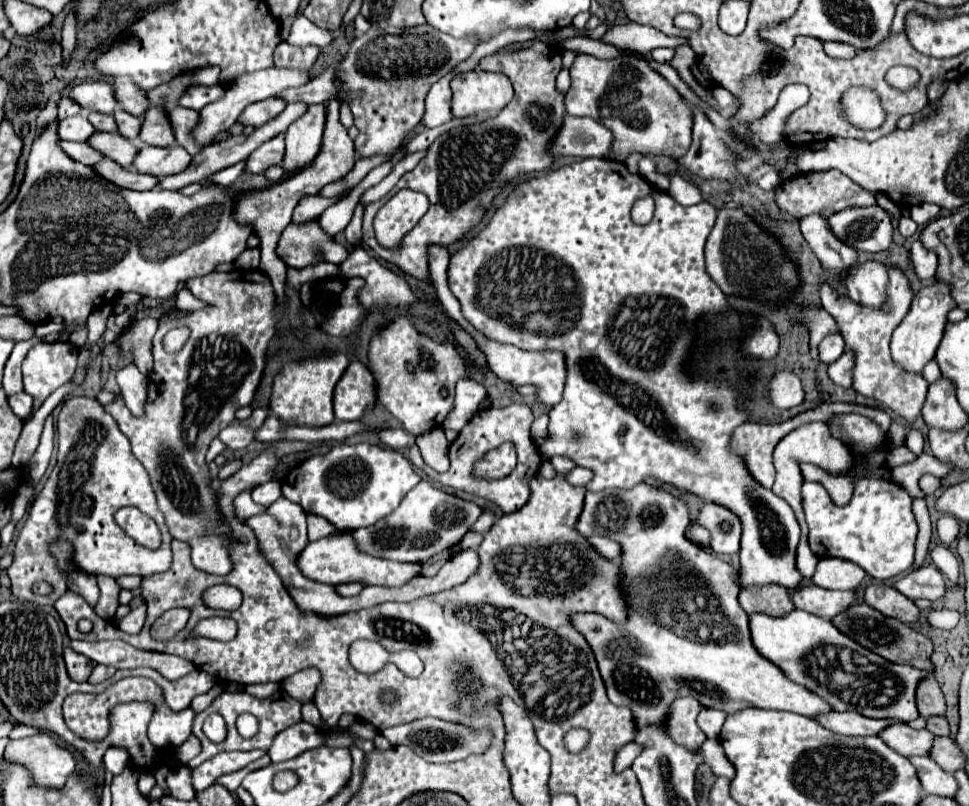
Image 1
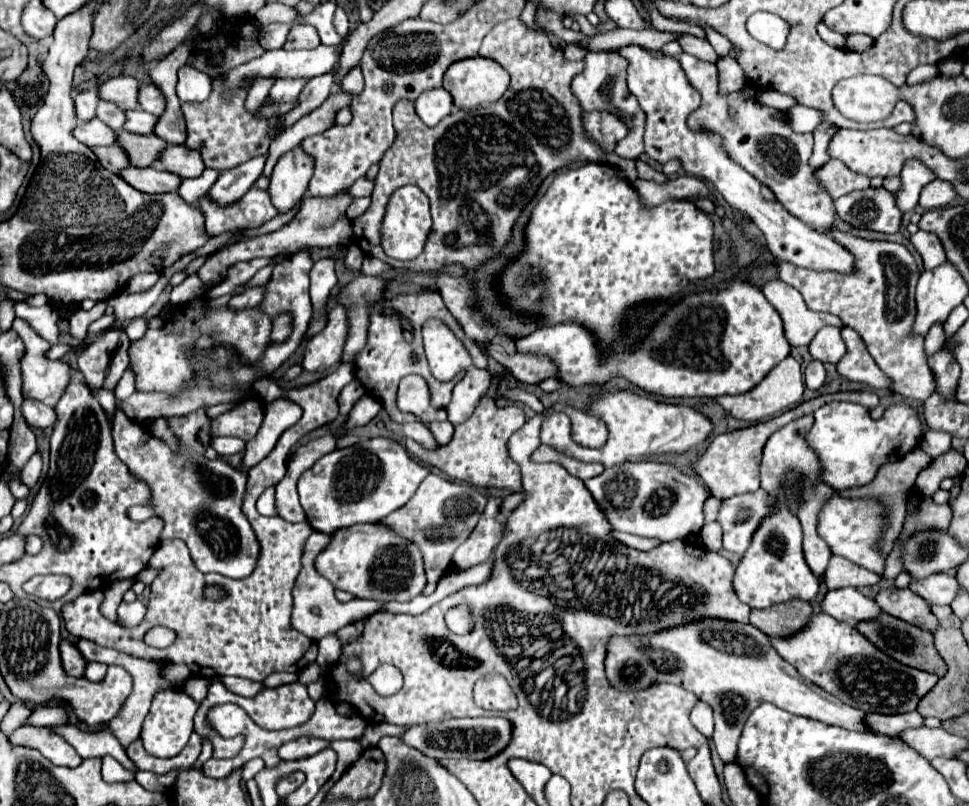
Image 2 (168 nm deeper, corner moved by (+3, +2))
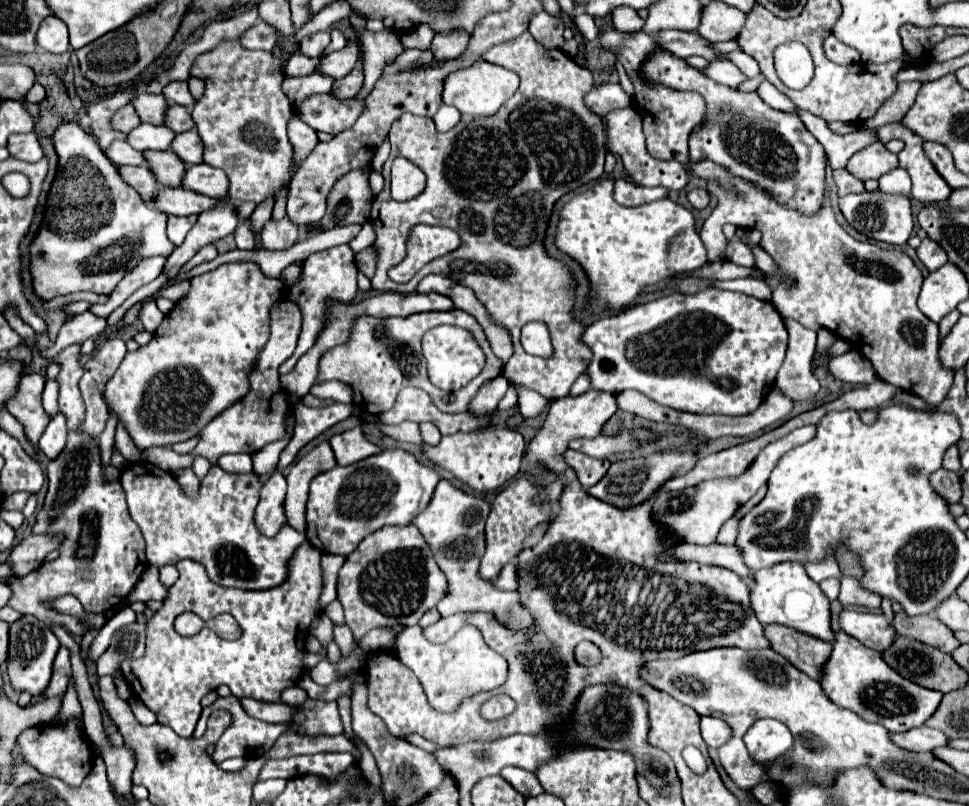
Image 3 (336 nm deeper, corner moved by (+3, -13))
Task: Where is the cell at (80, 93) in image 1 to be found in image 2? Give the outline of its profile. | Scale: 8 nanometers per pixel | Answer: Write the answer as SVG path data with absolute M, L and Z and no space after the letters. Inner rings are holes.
M113 77L101 83L99 93L101 99L117 103L121 109L139 109L139 85L143 83L133 77Z

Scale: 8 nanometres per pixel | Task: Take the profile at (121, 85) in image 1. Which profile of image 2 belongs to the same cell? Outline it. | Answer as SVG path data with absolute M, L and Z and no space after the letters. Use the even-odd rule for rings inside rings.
M145 85L139 93L139 103L141 109L151 113L151 115L161 115L165 109L165 101L163 101L163 93L159 93L157 85Z

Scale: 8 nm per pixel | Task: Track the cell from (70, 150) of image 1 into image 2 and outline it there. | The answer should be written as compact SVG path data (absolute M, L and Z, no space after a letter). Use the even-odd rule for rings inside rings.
M111 145L111 147L93 147L95 155L99 157L101 165L113 173L121 173L123 169L127 169L131 163L129 163L129 157L127 153L119 147L119 145Z

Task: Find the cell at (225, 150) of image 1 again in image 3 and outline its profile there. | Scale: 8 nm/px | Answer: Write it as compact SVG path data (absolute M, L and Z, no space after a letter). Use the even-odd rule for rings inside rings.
M355 68L353 72L349 72L345 78L339 78L333 82L333 88L331 88L331 94L337 98L337 100L349 100L353 98L359 88L363 84L363 72L359 68Z

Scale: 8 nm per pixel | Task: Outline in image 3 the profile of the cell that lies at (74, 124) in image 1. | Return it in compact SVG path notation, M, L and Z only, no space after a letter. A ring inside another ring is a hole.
M113 140L113 144L105 150L105 156L113 162L113 164L129 164L129 166L139 166L145 164L143 152L131 148L125 140Z

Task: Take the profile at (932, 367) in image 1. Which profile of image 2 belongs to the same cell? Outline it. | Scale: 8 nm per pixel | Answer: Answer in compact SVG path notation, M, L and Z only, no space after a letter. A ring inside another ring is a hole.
M943 323L939 325L933 325L929 329L929 333L925 335L925 353L927 355L933 355L935 351L941 349L941 345L945 343L945 335L943 335Z

